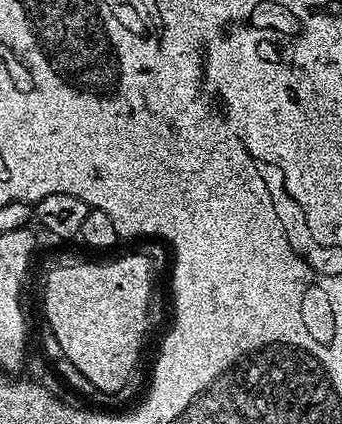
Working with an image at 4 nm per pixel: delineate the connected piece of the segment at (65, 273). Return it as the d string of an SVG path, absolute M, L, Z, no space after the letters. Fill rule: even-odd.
M126 253L115 261L78 261L75 265L58 265L46 277L46 286L42 289L42 309L46 312L45 324L50 325L53 335L56 335L61 350L68 361L84 375L87 386L92 390L99 389L102 393L118 393L126 385L126 380L134 373L138 365L138 356L142 353L142 340L146 337L146 324L150 321L150 292L154 289L154 273L150 270L150 261L142 253Z

